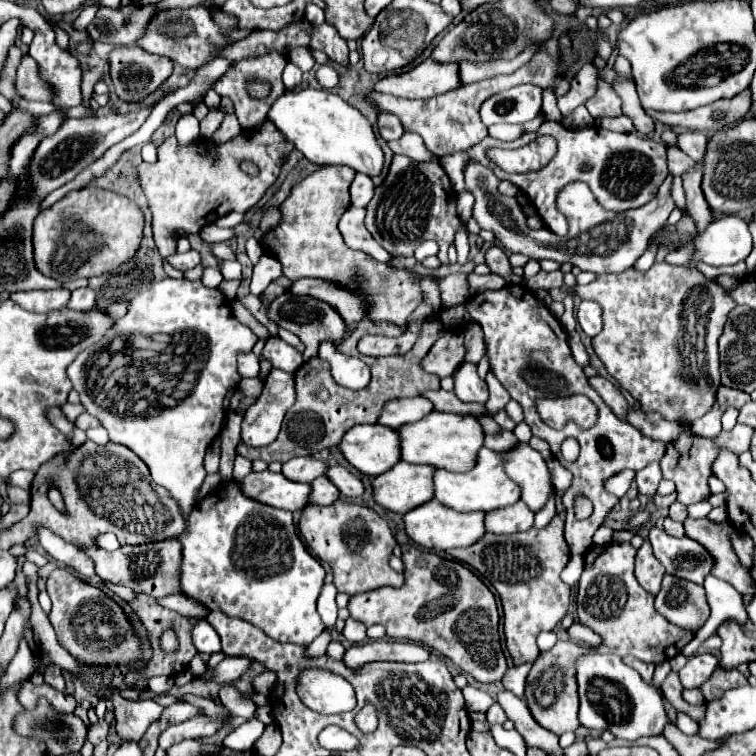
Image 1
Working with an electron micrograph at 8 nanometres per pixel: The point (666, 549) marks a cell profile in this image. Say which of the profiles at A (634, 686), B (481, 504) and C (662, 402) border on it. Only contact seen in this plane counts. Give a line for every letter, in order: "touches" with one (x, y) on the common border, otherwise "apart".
A: apart
B: apart
C: apart

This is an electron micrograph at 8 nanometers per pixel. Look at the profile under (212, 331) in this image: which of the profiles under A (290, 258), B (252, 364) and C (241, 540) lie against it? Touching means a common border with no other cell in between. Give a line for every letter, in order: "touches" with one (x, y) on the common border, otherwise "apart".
A: apart
B: touches (237, 362)
C: touches (190, 510)

